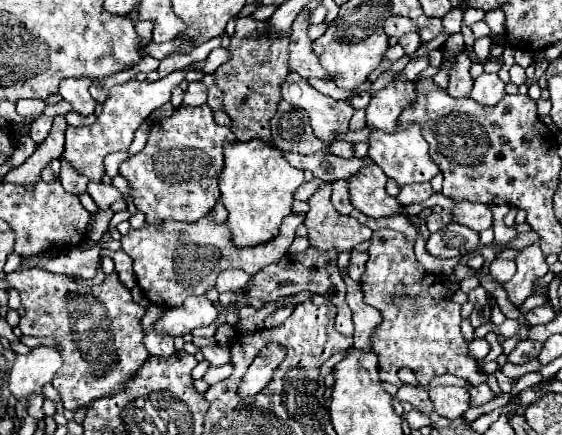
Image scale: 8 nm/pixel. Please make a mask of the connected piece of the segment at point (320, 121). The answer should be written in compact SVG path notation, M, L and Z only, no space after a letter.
M290 72L290 76L286 78L282 96L290 104L308 112L314 136L320 138L324 144L336 142L336 132L348 130L348 122L354 114L354 108L348 102L336 102L334 98L320 94L296 72Z

